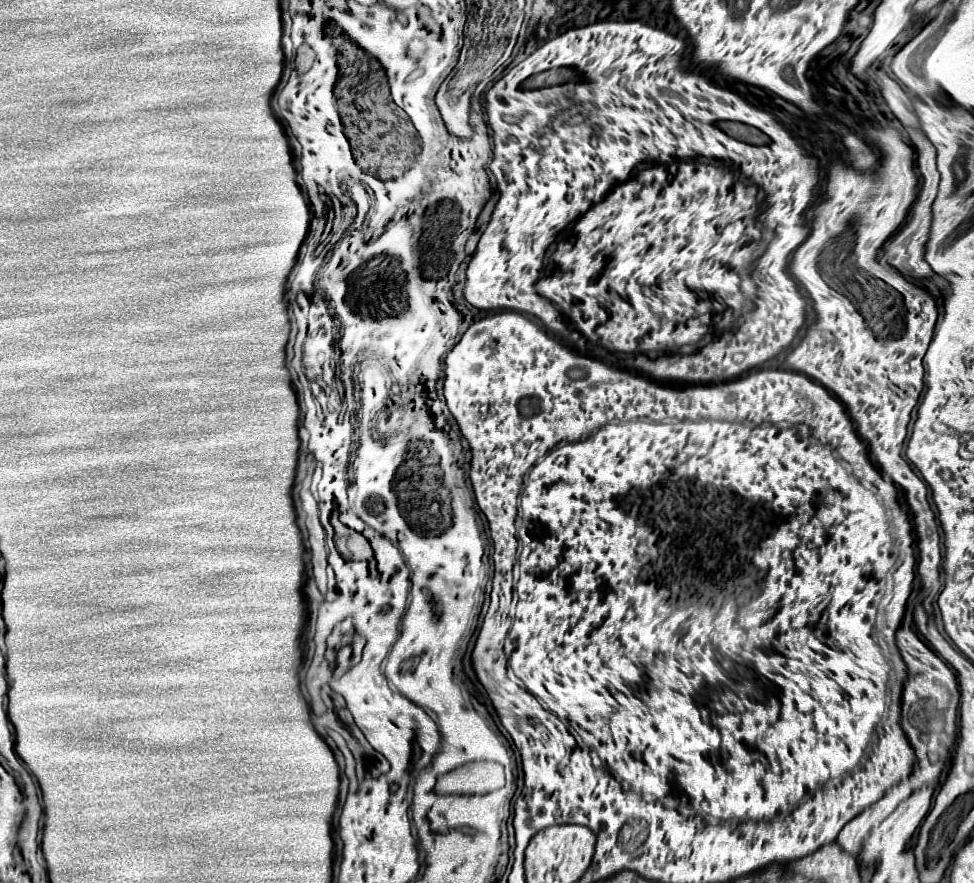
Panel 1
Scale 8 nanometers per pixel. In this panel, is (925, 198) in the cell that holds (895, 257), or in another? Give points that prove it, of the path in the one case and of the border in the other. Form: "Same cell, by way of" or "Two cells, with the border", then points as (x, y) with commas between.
Same cell, by way of (898, 241)

